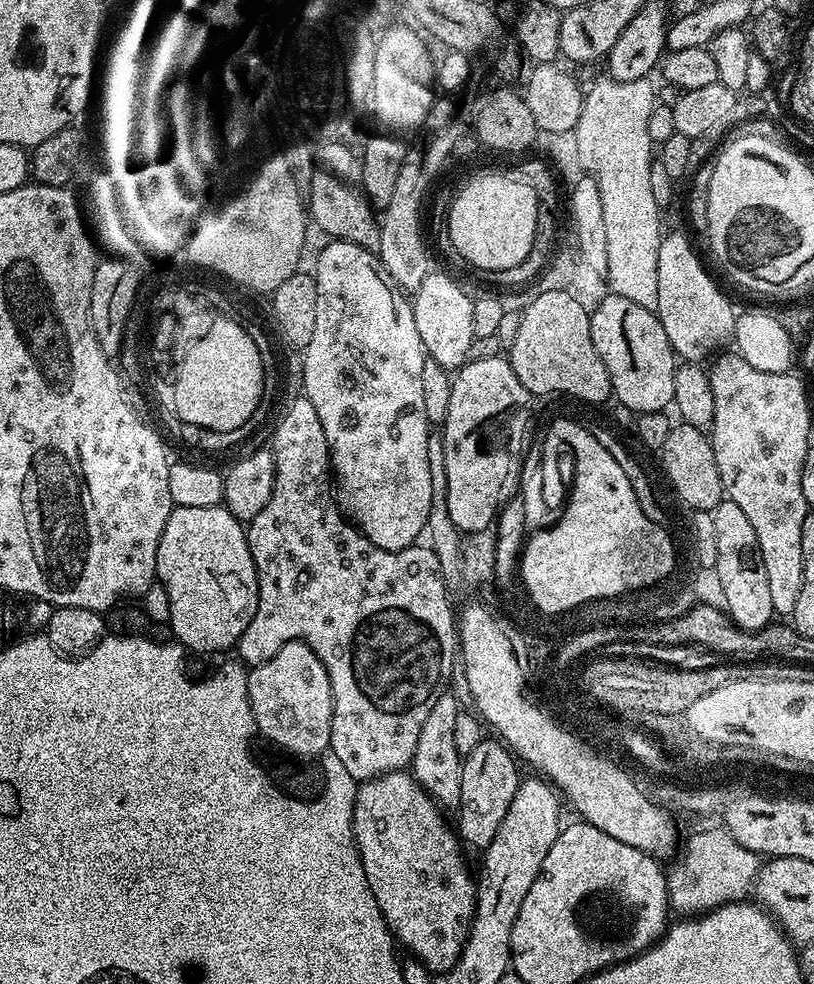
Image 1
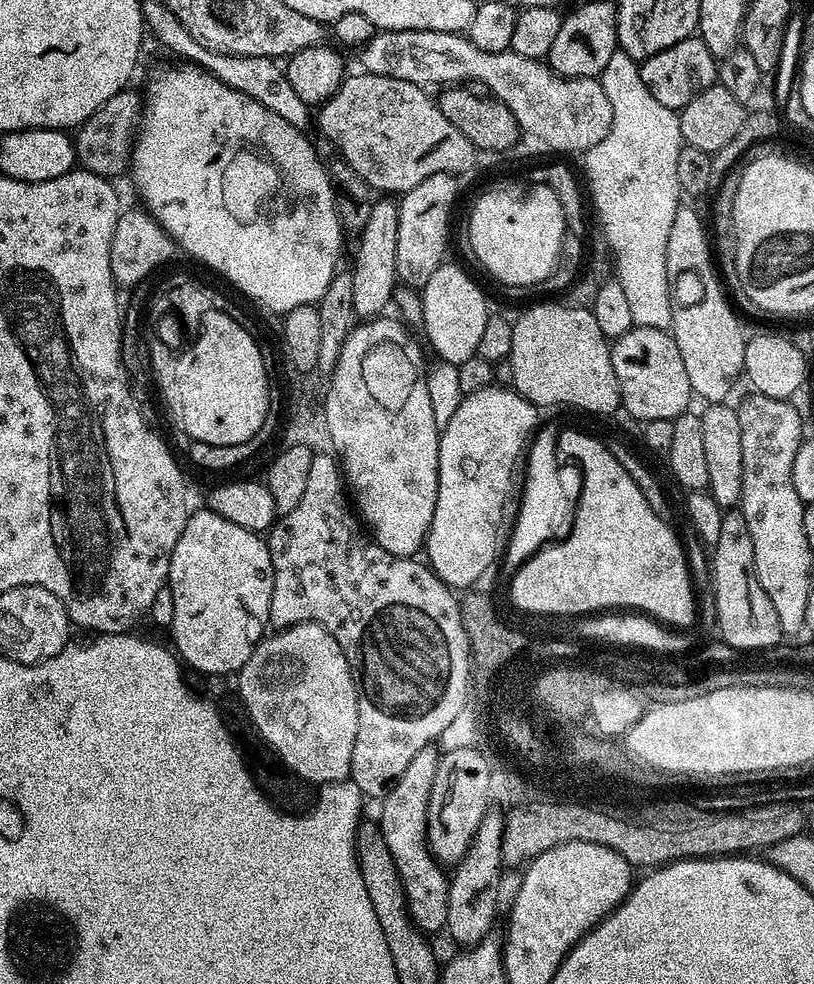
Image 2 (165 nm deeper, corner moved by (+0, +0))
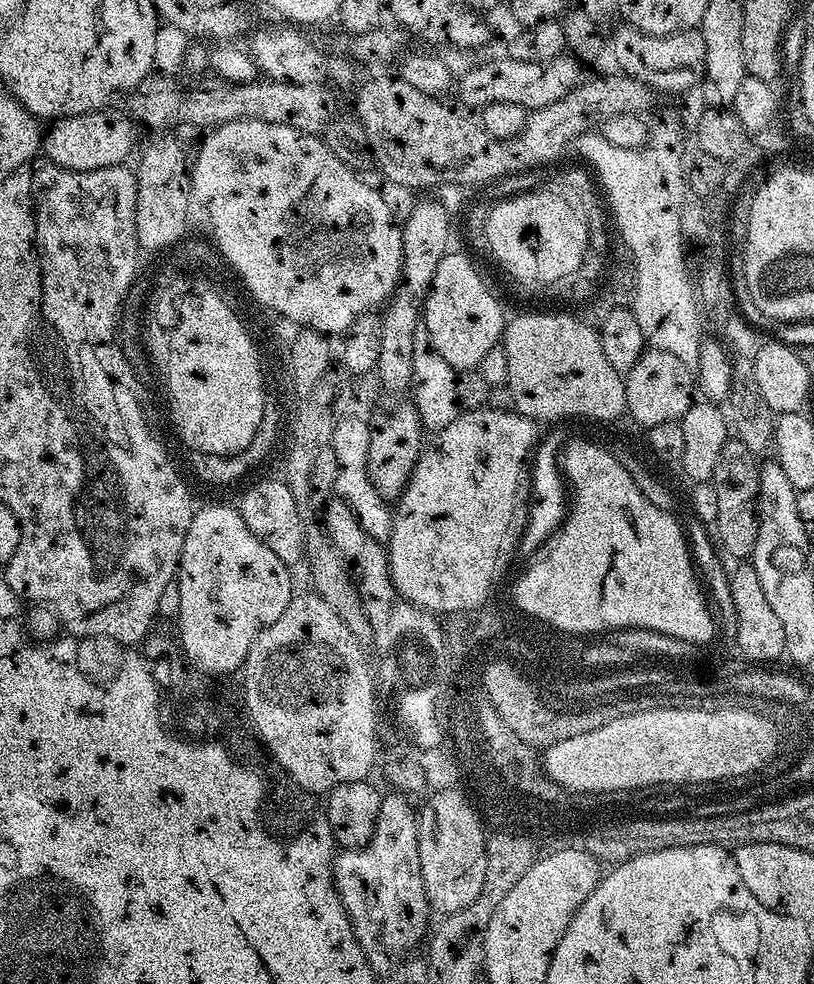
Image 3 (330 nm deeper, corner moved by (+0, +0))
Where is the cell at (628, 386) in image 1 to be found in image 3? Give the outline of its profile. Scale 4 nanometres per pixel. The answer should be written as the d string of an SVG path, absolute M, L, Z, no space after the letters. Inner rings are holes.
M648 348L626 374L624 393L628 403L627 415L636 419L644 430L658 426L658 422L679 420L694 402L692 388L694 392L694 376L685 364L678 362L674 354L666 354L666 350Z

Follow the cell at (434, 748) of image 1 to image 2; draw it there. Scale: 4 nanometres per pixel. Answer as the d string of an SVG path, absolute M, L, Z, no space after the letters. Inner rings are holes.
M435 743L426 745L402 770L393 783L388 795L383 797L378 815L378 823L390 846L394 866L398 868L398 878L402 880L402 890L408 903L408 913L416 927L425 934L443 933L446 928L446 906L448 905L449 873L428 849L428 803L430 790L434 790L434 774L438 774L441 749Z

